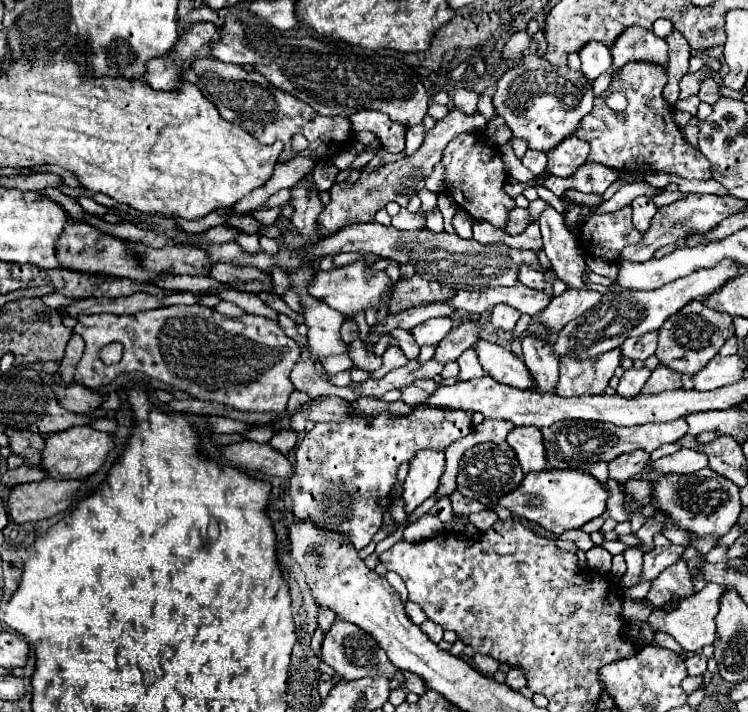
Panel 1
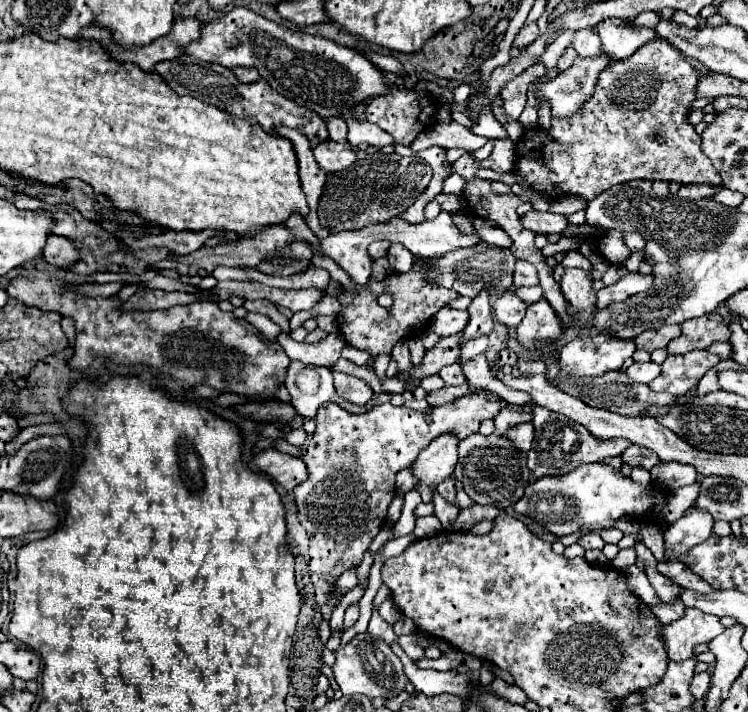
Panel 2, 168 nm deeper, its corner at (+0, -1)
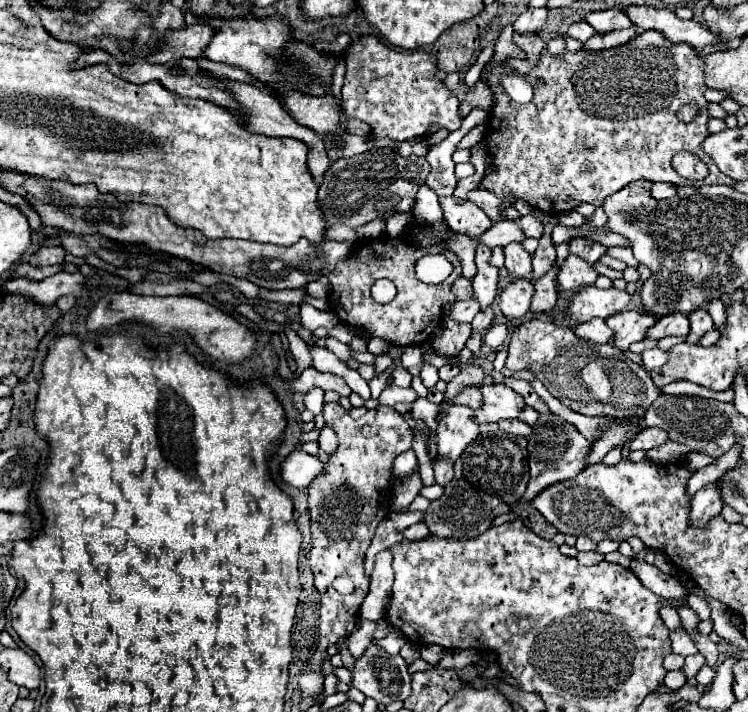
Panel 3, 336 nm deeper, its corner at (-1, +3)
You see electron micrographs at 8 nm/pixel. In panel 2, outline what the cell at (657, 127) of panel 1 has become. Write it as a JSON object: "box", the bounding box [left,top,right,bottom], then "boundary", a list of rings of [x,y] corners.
{"box":[513,40,721,202],"boundary":[[[651,40],[639,48],[627,60],[611,60],[609,66],[599,74],[595,92],[587,100],[587,106],[567,120],[551,120],[547,132],[525,130],[521,142],[517,142],[517,162],[513,174],[523,178],[523,188],[539,190],[553,200],[561,196],[583,196],[587,202],[603,194],[615,184],[625,184],[631,180],[665,180],[679,184],[711,184],[721,186],[719,172],[713,162],[701,152],[701,136],[689,122],[691,104],[695,100],[697,72],[685,60],[679,50],[675,50],[667,40]]]}

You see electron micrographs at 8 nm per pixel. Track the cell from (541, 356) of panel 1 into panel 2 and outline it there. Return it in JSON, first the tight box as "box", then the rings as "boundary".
{"box":[517,298,561,348],"boundary":[[[545,298],[531,304],[525,318],[517,326],[519,342],[527,348],[541,348],[543,344],[553,344],[557,342],[561,332],[561,322]]]}

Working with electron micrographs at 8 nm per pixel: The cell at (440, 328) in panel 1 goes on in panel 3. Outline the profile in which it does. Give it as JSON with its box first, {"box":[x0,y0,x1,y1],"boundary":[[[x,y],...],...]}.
{"box":[446,300,480,322],"boundary":[[[456,300],[452,304],[452,308],[446,312],[448,318],[456,320],[456,322],[472,322],[472,318],[480,312],[480,306],[476,300],[468,300],[468,302],[462,302],[462,300]]]}

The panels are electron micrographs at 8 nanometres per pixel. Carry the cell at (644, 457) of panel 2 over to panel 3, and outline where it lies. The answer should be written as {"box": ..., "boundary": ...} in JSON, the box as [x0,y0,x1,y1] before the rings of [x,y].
{"box":[630,428,664,450],"boundary":[[[646,428],[642,430],[634,442],[630,444],[630,450],[650,450],[650,448],[658,448],[664,444],[664,432],[656,430],[656,428]]]}

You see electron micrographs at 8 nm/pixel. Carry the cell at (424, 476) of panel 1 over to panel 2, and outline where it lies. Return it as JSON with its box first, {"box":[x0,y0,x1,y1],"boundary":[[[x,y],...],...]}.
{"box":[411,434,459,504],"boundary":[[[443,434],[435,438],[411,466],[419,480],[417,490],[425,504],[431,502],[433,488],[453,474],[457,464],[457,444],[459,438],[455,438],[455,434]]]}

